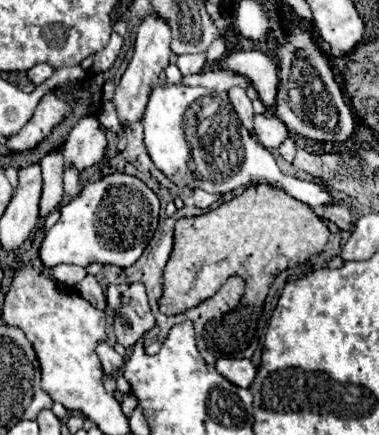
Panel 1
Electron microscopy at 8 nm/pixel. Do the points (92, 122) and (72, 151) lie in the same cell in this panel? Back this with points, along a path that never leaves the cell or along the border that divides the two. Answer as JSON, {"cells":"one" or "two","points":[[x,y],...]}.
{"cells":"one","points":[[72,149]]}

